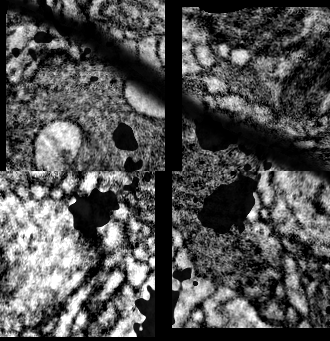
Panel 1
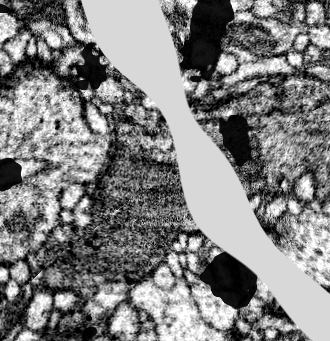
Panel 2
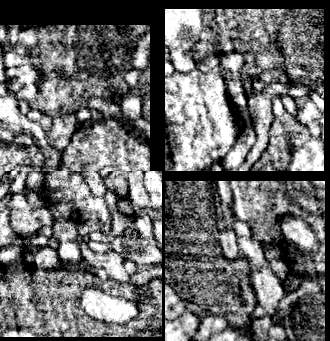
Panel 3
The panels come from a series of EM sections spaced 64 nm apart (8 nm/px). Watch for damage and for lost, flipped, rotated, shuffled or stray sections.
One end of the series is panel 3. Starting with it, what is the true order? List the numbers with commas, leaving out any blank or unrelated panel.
3, 1, 2

